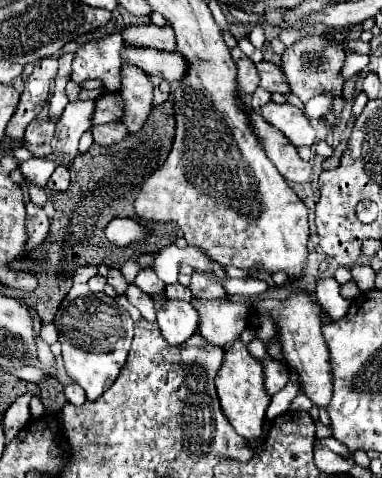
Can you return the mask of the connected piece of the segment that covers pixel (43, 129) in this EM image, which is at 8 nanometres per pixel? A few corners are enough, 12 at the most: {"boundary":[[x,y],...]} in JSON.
{"boundary":[[32,120],[26,128],[28,144],[52,140],[50,120]]}

